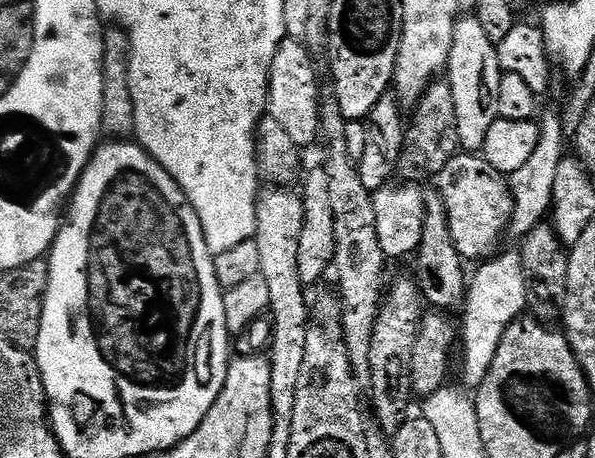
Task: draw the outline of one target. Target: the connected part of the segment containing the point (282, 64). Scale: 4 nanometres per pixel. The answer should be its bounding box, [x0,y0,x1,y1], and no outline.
[268,37,322,149]

